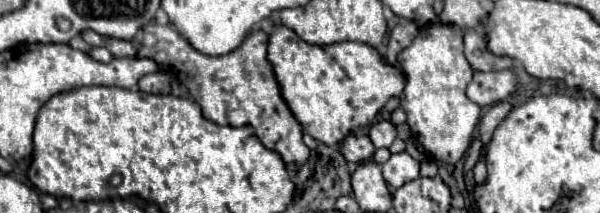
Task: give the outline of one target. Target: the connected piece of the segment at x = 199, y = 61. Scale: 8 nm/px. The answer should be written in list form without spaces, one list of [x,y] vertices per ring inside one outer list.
[[[145,25],[143,31],[145,37],[141,41],[137,57],[153,57],[161,67],[165,67],[165,63],[171,63],[179,81],[201,105],[205,119],[219,125],[251,125],[261,143],[267,149],[279,153],[285,163],[295,163],[301,167],[309,161],[311,149],[303,143],[301,123],[285,103],[281,87],[273,73],[273,65],[267,59],[269,35],[263,29],[251,31],[239,49],[221,57],[209,57],[195,51],[171,25]]]

